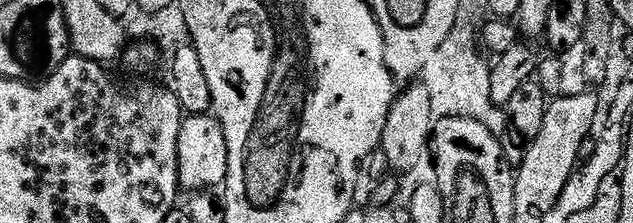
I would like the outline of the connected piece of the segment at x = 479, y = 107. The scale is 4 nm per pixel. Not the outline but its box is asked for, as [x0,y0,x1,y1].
[421,23,507,136]

